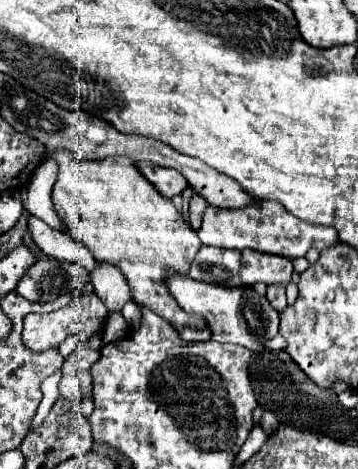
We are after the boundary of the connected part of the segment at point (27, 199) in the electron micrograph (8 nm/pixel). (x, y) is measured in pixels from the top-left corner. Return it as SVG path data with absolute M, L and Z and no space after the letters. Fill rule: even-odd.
M47 157L35 169L35 175L27 183L27 187L21 189L21 197L23 197L23 207L29 209L31 215L39 217L53 229L61 229L61 223L57 215L53 213L53 201L51 201L55 179L57 179L57 161Z

